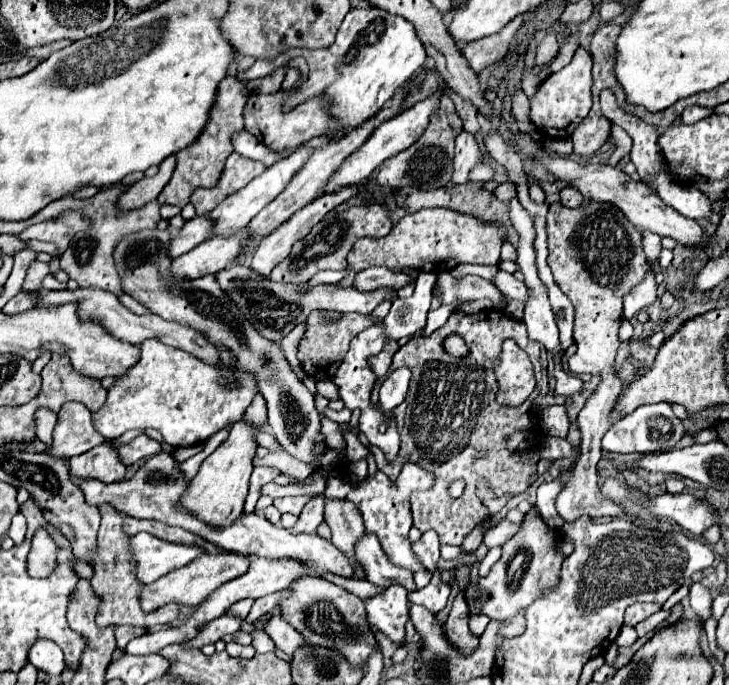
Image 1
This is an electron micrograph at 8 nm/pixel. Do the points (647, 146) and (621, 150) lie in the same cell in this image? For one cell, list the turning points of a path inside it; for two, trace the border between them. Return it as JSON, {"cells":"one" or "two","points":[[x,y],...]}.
{"cells":"two","points":[[610,122],[617,123],[617,125],[619,127],[622,127],[629,134],[629,137],[631,137],[632,149],[630,154]]}

